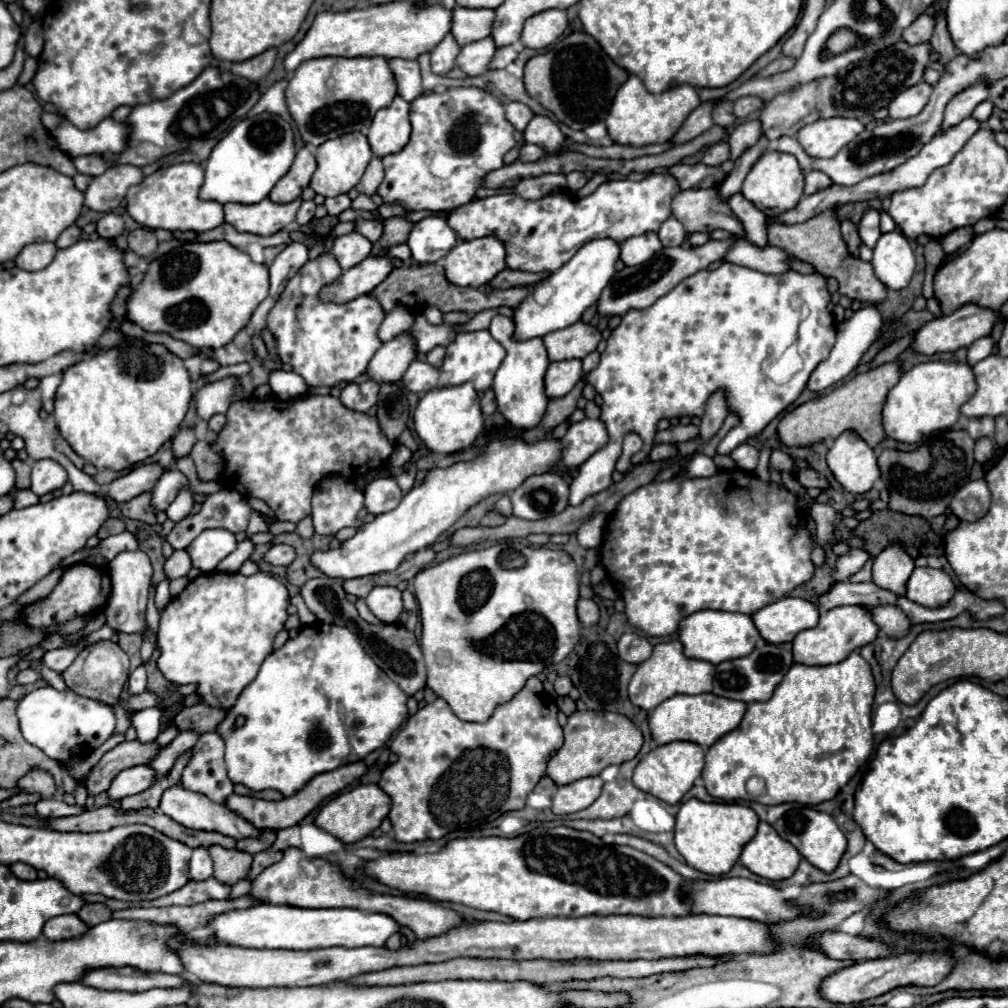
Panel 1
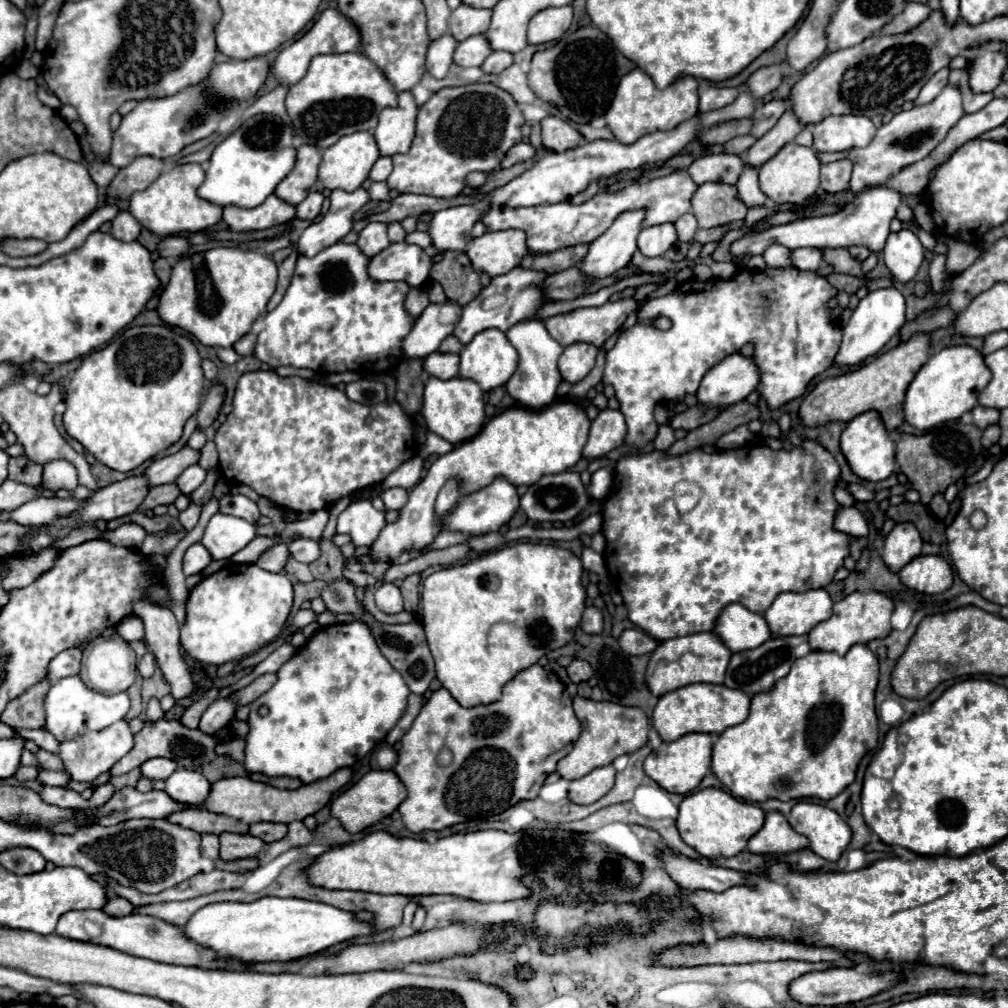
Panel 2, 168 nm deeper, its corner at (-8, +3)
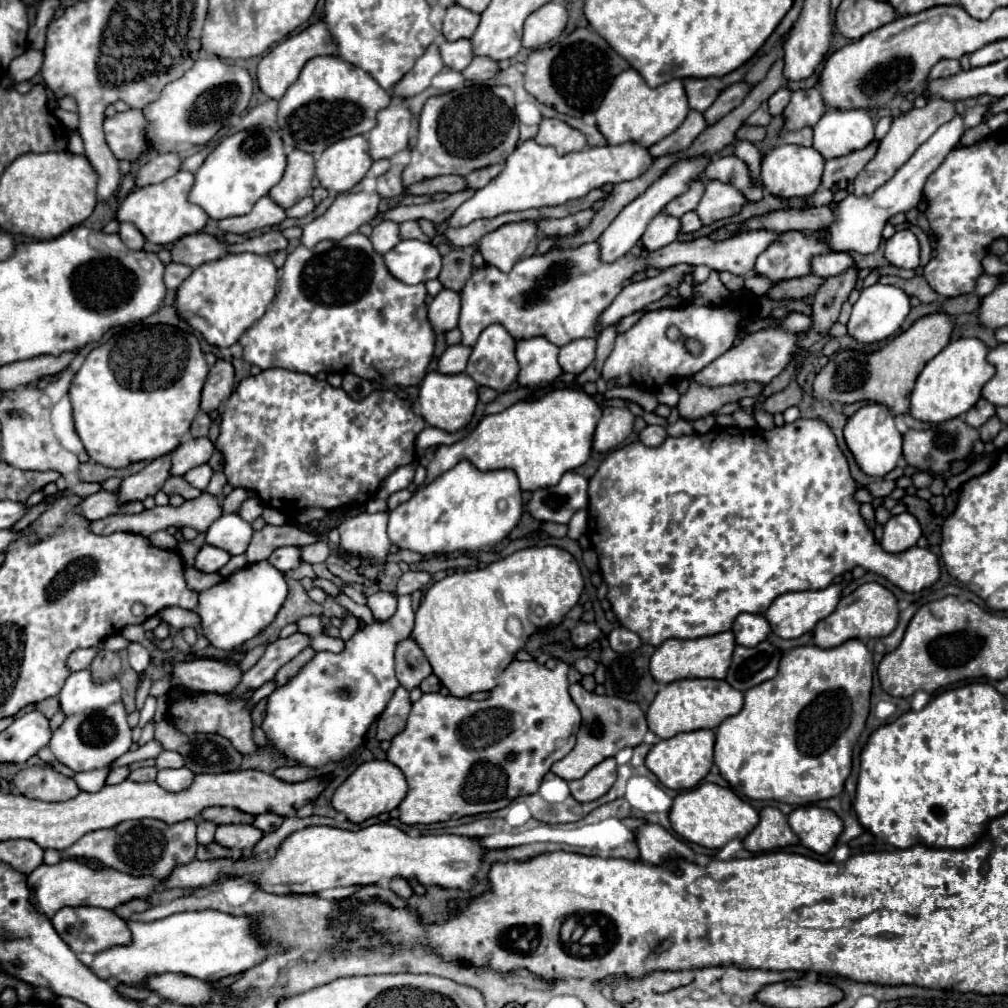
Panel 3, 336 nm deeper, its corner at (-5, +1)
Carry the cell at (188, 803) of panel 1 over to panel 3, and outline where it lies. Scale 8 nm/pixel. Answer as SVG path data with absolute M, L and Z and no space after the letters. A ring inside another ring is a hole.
M181 767L181 769L159 769L155 783L159 787L163 787L165 791L177 793L181 789L187 789L193 783L193 777L195 775L187 767Z

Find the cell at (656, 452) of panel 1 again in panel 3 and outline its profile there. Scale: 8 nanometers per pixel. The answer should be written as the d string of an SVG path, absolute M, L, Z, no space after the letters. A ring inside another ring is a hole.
M647 425L641 433L639 433L639 441L647 447L657 447L667 439L667 431L665 427L659 425Z

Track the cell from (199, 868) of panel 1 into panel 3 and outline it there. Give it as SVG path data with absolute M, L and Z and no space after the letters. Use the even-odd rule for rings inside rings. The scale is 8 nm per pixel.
M209 821L197 823L197 841L201 845L209 845L215 839L215 829L217 829L215 823L209 823Z

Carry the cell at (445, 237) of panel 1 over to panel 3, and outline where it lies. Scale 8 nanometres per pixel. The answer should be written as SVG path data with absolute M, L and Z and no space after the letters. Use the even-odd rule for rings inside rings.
M525 141L519 145L505 161L501 175L491 179L483 189L477 189L471 199L467 199L449 219L449 227L463 227L481 217L497 217L507 211L523 211L533 207L553 207L565 201L587 195L591 189L603 187L607 183L617 185L639 177L653 163L649 151L637 143L623 145L603 145L575 151L569 155L557 155L553 147L543 147L535 141Z

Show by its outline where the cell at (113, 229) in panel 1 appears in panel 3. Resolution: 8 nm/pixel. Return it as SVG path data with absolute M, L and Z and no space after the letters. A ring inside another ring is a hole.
M121 223L121 227L119 227L119 237L121 237L121 241L123 241L129 249L133 249L133 251L141 251L141 249L143 249L145 237L141 235L141 231L139 231L135 225L131 225L131 223Z

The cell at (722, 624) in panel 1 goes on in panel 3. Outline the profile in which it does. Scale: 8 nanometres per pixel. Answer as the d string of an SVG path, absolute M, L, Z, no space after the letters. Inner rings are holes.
M741 613L733 625L733 633L739 645L755 647L757 643L767 639L767 635L771 633L771 627L763 615Z

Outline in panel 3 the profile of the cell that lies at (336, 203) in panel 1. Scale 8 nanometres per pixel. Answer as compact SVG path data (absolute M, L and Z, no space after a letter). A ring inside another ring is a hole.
M351 193L339 195L333 205L317 219L303 227L301 243L315 247L323 239L343 239L369 223L379 213L381 195L377 193Z

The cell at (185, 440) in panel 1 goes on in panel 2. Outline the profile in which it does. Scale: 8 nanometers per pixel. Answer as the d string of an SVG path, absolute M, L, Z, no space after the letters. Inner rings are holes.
M214 383L208 397L206 397L206 401L202 403L202 407L198 411L198 429L206 429L206 427L210 427L214 423L222 401L224 401L224 387Z

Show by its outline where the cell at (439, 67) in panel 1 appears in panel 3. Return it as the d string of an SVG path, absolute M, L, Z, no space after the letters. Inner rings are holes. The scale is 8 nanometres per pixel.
M433 43L429 45L429 49L417 59L415 67L399 81L393 85L391 95L401 97L401 99L409 99L421 91L425 91L431 85L431 79L443 69L443 59L439 55L439 47Z

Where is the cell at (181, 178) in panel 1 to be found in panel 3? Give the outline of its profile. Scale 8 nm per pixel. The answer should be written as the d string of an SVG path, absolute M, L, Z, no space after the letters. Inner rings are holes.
M179 171L175 177L163 183L149 185L149 187L135 187L117 209L119 223L125 223L125 221L133 223L149 243L157 243L157 245L175 243L185 235L201 231L209 217L201 207L187 201L187 193L191 191L193 183L195 183L193 173Z

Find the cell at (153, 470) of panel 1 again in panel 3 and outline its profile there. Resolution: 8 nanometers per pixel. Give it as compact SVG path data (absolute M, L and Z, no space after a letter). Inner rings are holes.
M209 437L187 439L173 451L173 475L185 475L189 469L207 463L213 455L213 443Z

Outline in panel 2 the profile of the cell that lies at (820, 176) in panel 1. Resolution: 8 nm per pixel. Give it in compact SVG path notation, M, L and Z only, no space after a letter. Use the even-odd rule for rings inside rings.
M846 159L822 165L822 169L820 169L820 187L826 193L848 191L850 189L850 185L848 185L850 171L852 171L852 163L846 161Z

